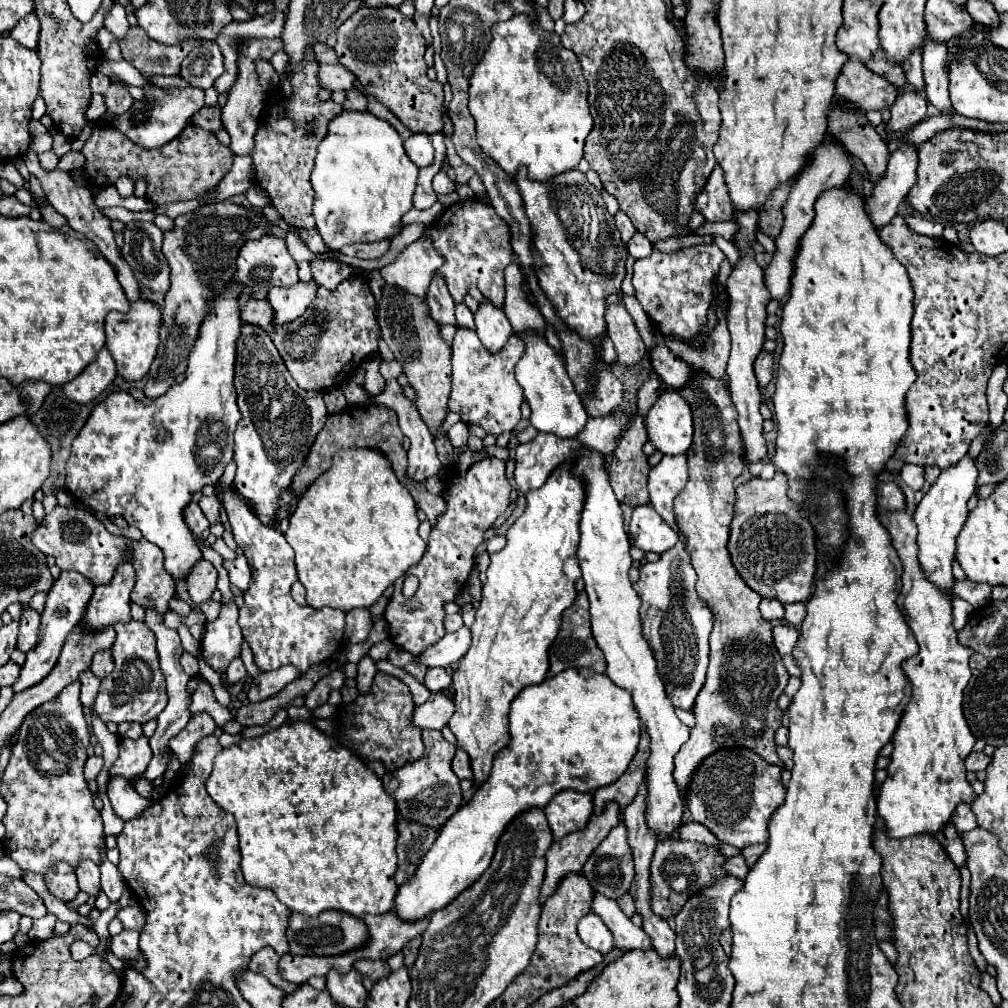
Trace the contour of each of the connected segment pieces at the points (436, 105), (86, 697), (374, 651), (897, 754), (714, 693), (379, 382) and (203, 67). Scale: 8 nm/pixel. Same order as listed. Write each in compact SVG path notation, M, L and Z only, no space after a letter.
M360 6L336 34L338 42L334 50L338 60L356 74L370 96L384 104L412 132L442 132L442 84L430 82L426 76L426 42L412 20L404 18L398 10L372 10Z
M84 670L84 672L78 676L78 680L80 680L80 684L82 684L82 686L80 686L80 700L82 700L82 704L84 704L86 708L90 708L92 702L94 702L94 698L96 698L100 680L92 676L92 670Z
M384 640L384 642L376 644L376 646L372 646L372 648L370 648L370 652L368 652L368 656L370 656L374 662L378 662L378 660L386 658L386 654L388 654L392 648L394 648L392 640Z
M882 510L878 518L892 534L892 544L904 564L900 602L920 646L920 654L904 662L906 676L914 686L912 702L906 706L892 738L894 752L888 778L878 792L878 814L884 820L888 838L938 834L950 822L958 804L972 804L976 800L976 792L966 780L964 768L964 760L974 750L976 738L962 714L962 696L970 680L968 658L972 650L962 646L956 638L950 598L928 584L916 562L916 524L912 518L906 512L886 514Z
M692 366L692 378L686 386L678 388L682 398L690 404L692 416L694 416L694 440L688 448L688 472L690 480L686 484L686 490L680 492L674 500L674 512L680 528L688 536L688 552L692 556L692 566L698 574L696 592L702 594L706 602L712 604L714 610L714 628L710 634L710 666L706 674L704 690L700 692L700 698L696 698L696 726L690 730L690 740L680 748L676 754L676 770L674 780L680 790L680 796L686 800L690 782L698 770L698 766L712 756L714 752L722 748L748 748L754 750L760 758L766 762L782 766L778 754L776 754L776 742L774 732L782 724L784 712L776 706L778 696L784 692L788 684L788 672L782 666L782 658L774 648L772 642L772 626L760 616L758 604L762 600L760 594L756 594L752 588L746 586L746 582L736 572L730 554L728 554L728 538L730 538L730 524L734 518L734 502L736 502L736 488L740 482L744 482L744 466L740 466L740 430L736 426L736 408L732 406L728 386L726 382L712 378L708 372Z
M380 354L368 358L368 362L366 362L366 382L364 382L364 388L366 388L370 394L374 394L374 396L380 394L380 392L384 390L384 386L386 386L386 380L384 380L384 378L380 376L380 372L378 372L380 362L382 362Z
M206 42L206 46L196 48L184 58L180 76L190 84L190 86L200 86L208 90L214 80L224 72L222 66L222 54L216 42Z

